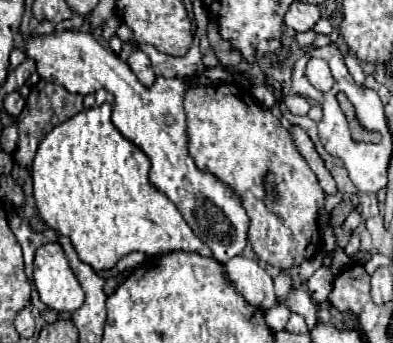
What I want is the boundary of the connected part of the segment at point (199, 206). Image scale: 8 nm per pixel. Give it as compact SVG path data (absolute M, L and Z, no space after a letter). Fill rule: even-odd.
M53 31L49 35L29 35L23 39L23 53L35 61L37 73L43 81L57 83L69 93L87 95L97 89L107 89L115 97L113 123L115 127L133 141L149 159L151 173L149 181L165 193L175 207L181 211L193 233L209 245L213 257L227 263L235 255L241 255L247 243L249 217L245 215L237 195L225 187L217 177L203 173L195 167L191 155L187 153L187 131L185 131L185 111L183 97L187 87L193 83L201 85L221 85L231 83L233 77L223 71L221 65L201 73L199 77L157 77L151 87L143 87L131 67L121 61L115 53L107 51L89 31Z

